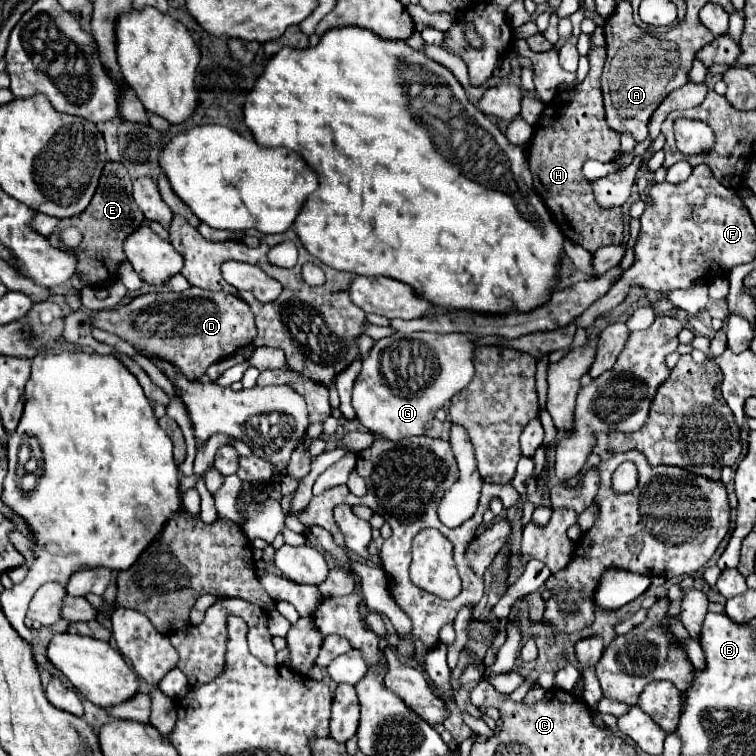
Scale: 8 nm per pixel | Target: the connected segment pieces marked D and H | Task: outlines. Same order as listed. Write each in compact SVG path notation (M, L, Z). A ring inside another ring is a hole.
M190 287L182 293L174 293L174 291L168 291L168 289L162 289L158 293L152 291L152 293L146 293L146 295L140 295L140 297L132 299L128 305L122 305L118 309L90 313L88 321L90 321L92 327L114 333L120 339L128 341L130 345L136 347L138 353L142 353L146 357L160 357L160 359L170 361L190 381L198 381L212 363L218 363L220 359L232 357L238 349L242 349L244 345L250 345L252 339L256 337L254 315L252 315L250 307L240 297L234 297L230 293L204 291L204 289L198 289L198 287Z
M606 47L590 51L590 73L574 89L572 101L562 101L560 95L546 105L540 121L534 125L534 137L530 139L528 165L534 175L534 187L550 209L560 231L576 245L594 253L606 245L618 245L624 239L624 211L622 207L600 207L596 203L590 181L582 173L582 165L588 159L616 161L620 151L620 133L606 123L600 75L606 59Z

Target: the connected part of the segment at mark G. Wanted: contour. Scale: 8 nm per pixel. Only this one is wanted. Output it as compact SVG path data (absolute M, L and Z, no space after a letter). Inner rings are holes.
M460 333L390 335L376 341L370 355L362 361L362 373L354 385L352 407L358 421L374 437L388 441L426 435L434 413L474 377L474 363L470 361L472 353L474 343Z

